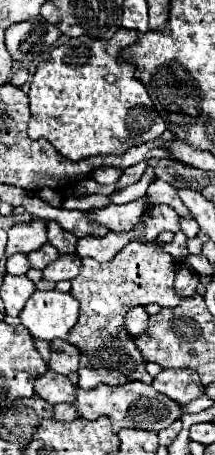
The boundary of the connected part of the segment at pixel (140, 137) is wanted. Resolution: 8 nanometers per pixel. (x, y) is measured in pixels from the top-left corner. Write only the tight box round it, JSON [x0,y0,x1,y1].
[29,36,167,160]

